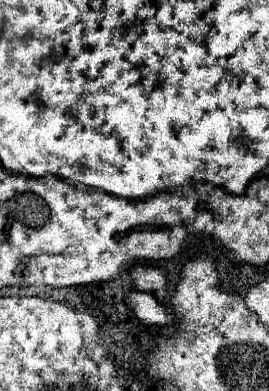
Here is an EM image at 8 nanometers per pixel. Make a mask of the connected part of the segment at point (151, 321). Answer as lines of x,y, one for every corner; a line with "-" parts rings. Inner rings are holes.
130,291
124,299
124,303
128,305
128,309
146,325
168,325
168,315
162,303
158,303
154,299
154,295
150,293
142,293
142,291

